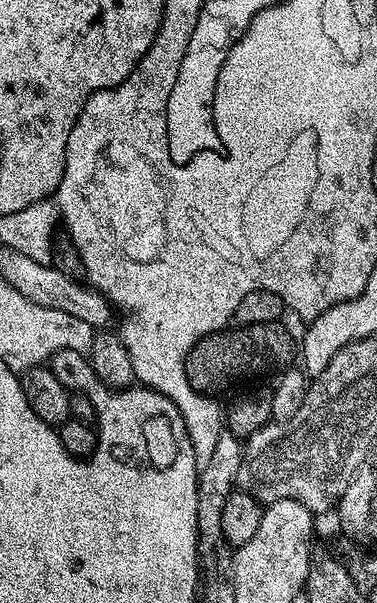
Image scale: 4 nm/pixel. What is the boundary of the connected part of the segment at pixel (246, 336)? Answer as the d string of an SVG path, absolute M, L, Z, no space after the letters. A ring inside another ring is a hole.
M280 321L254 323L225 327L219 333L208 333L198 341L184 361L184 370L188 381L199 393L220 395L223 389L231 387L243 377L252 377L259 369L283 371L293 364L292 356L297 356L298 341L292 338L290 330Z

